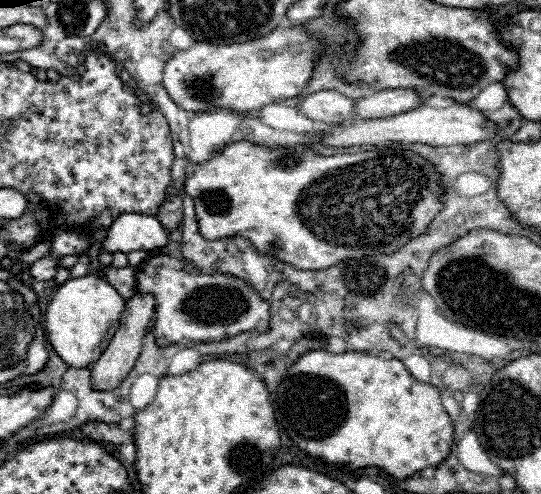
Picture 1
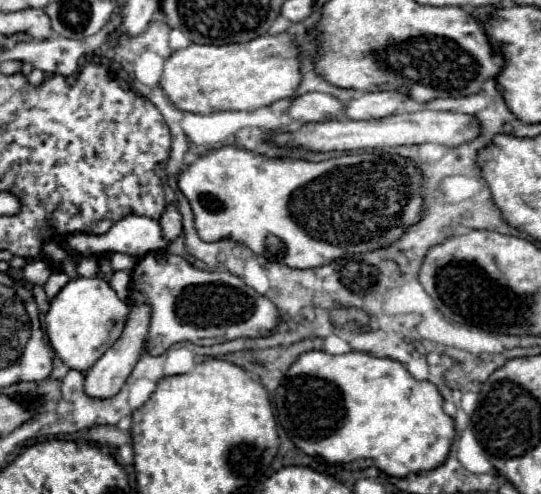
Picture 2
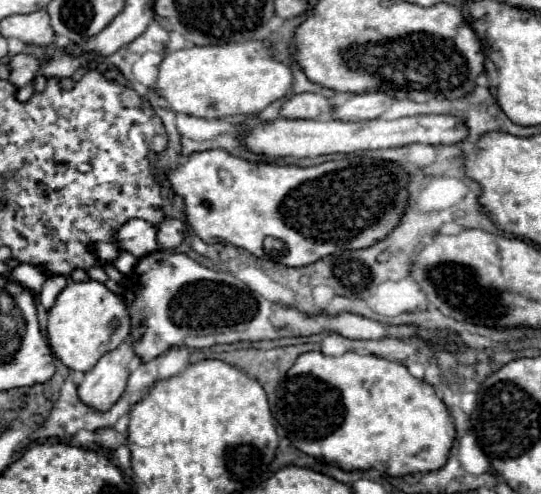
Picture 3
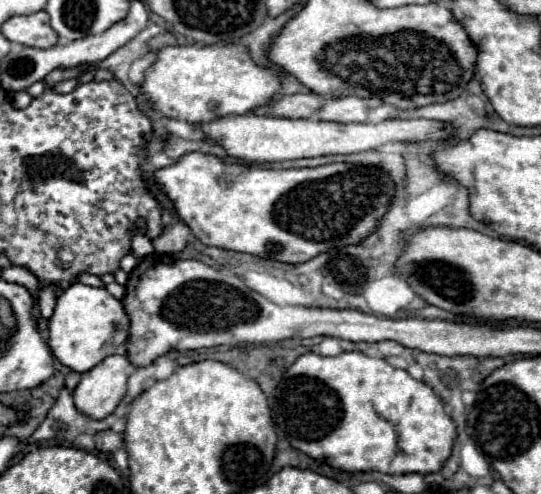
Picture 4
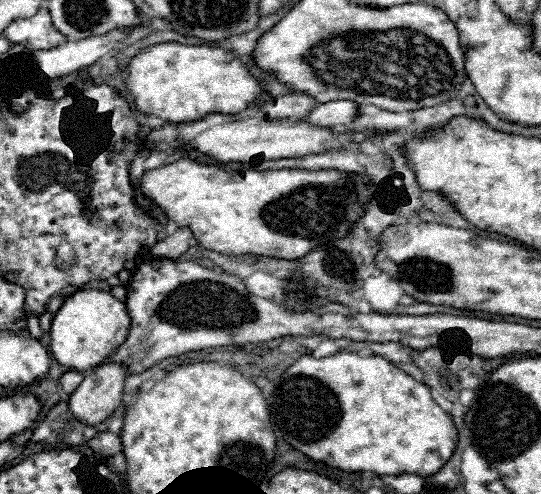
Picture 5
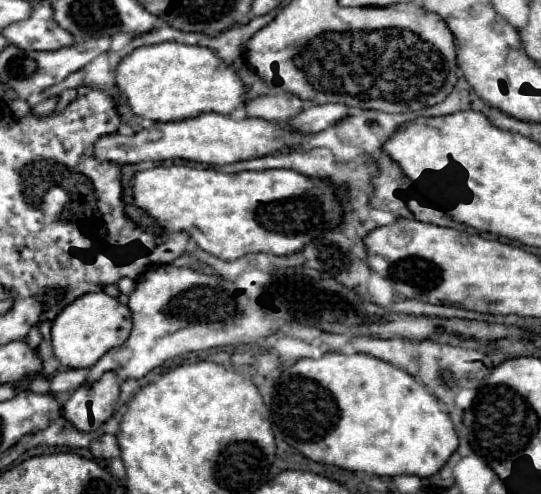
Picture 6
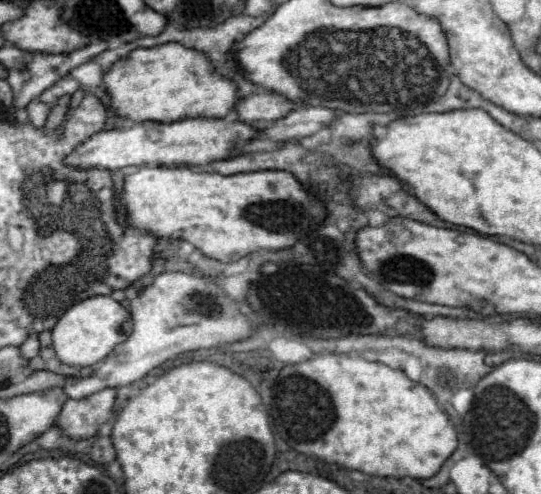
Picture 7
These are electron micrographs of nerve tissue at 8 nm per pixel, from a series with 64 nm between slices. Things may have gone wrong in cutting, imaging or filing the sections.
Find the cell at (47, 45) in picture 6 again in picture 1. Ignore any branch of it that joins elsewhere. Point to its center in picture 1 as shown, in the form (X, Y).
(0, 17)

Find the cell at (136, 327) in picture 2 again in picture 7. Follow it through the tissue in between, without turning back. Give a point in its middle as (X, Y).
(79, 419)

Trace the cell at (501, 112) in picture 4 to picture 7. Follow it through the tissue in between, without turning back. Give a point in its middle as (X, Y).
(482, 56)

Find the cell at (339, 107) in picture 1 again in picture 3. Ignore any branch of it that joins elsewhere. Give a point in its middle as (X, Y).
(301, 106)

